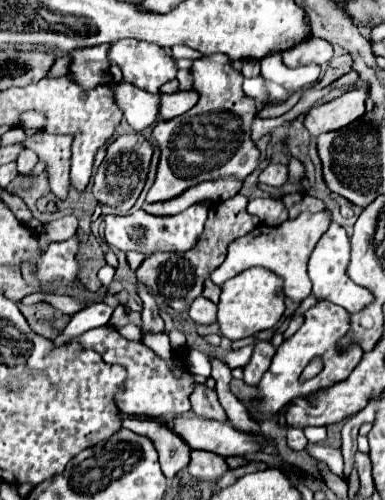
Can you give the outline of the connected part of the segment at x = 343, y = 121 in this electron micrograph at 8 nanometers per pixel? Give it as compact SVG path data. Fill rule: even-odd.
M354 88L328 104L310 108L310 112L304 118L306 130L316 138L324 132L332 132L348 126L350 122L354 122L364 114L366 94L368 88Z

